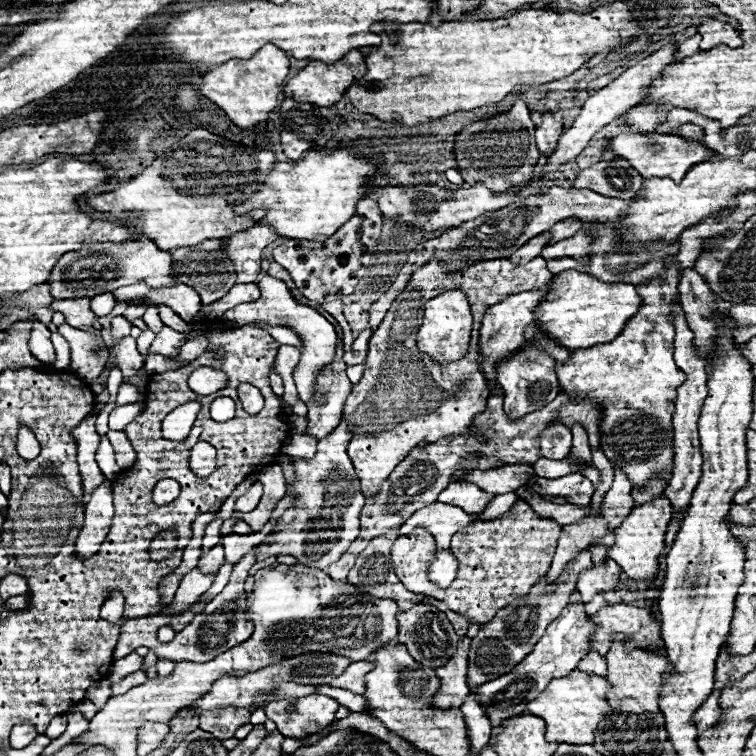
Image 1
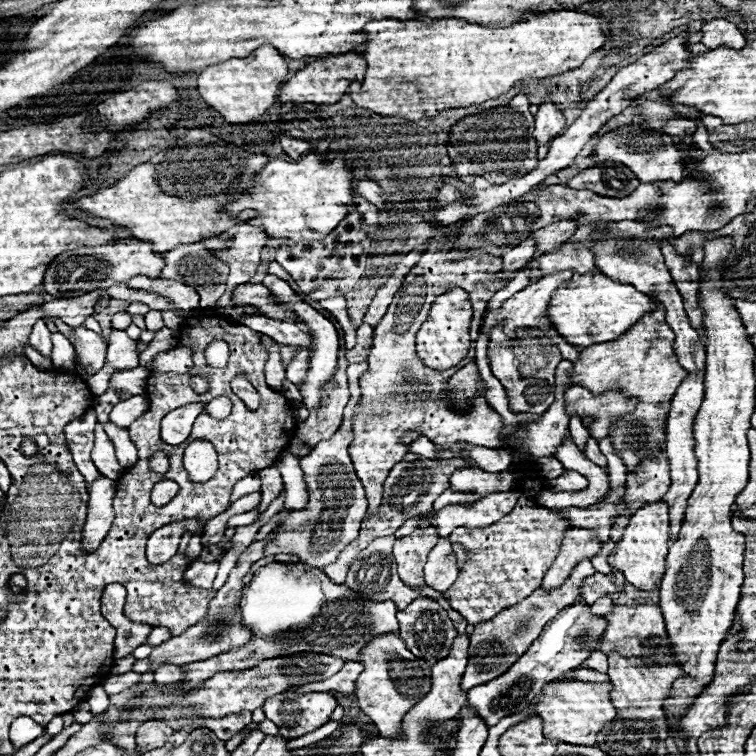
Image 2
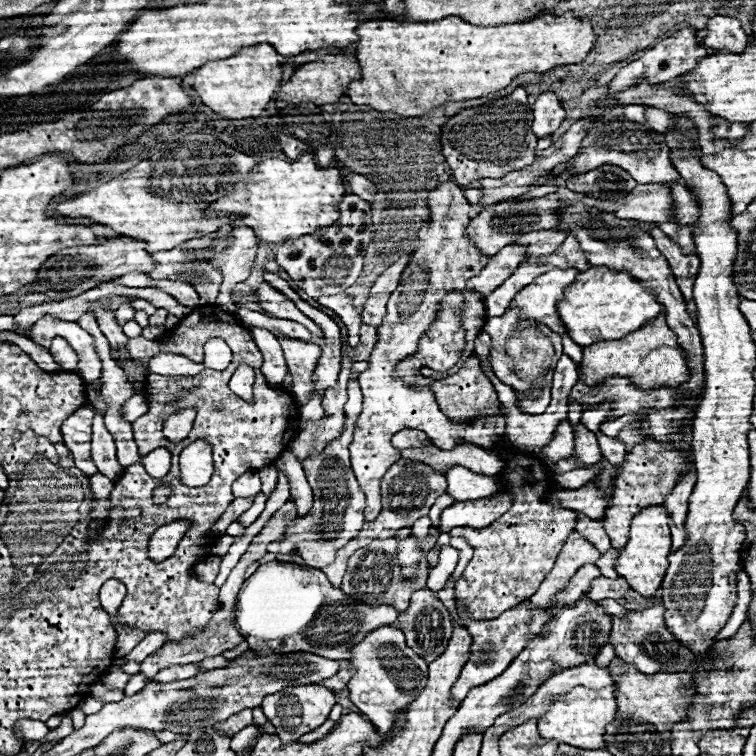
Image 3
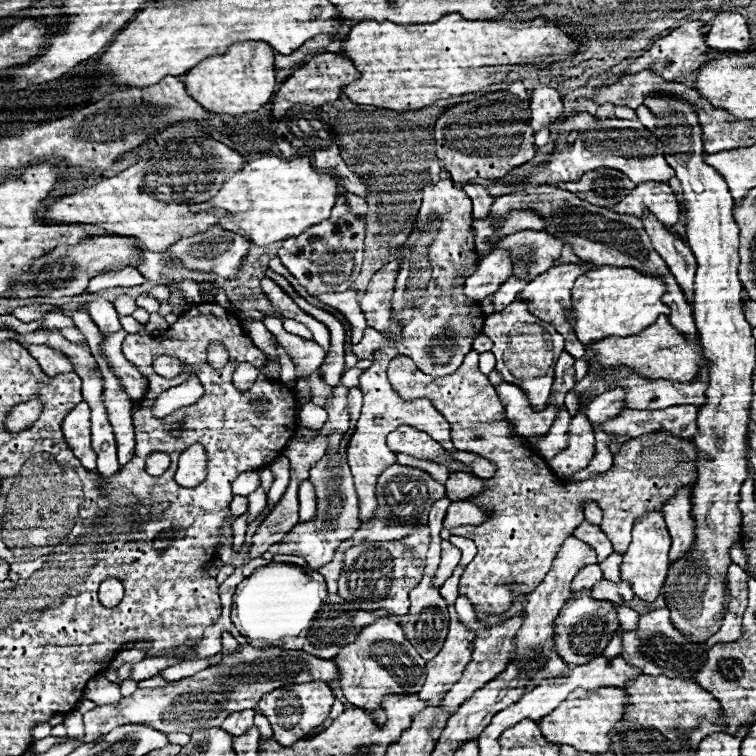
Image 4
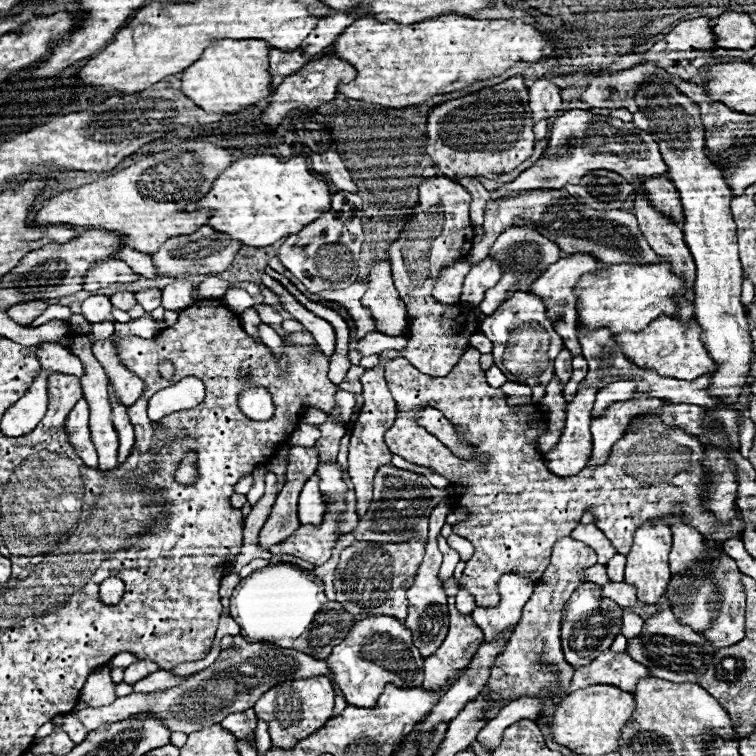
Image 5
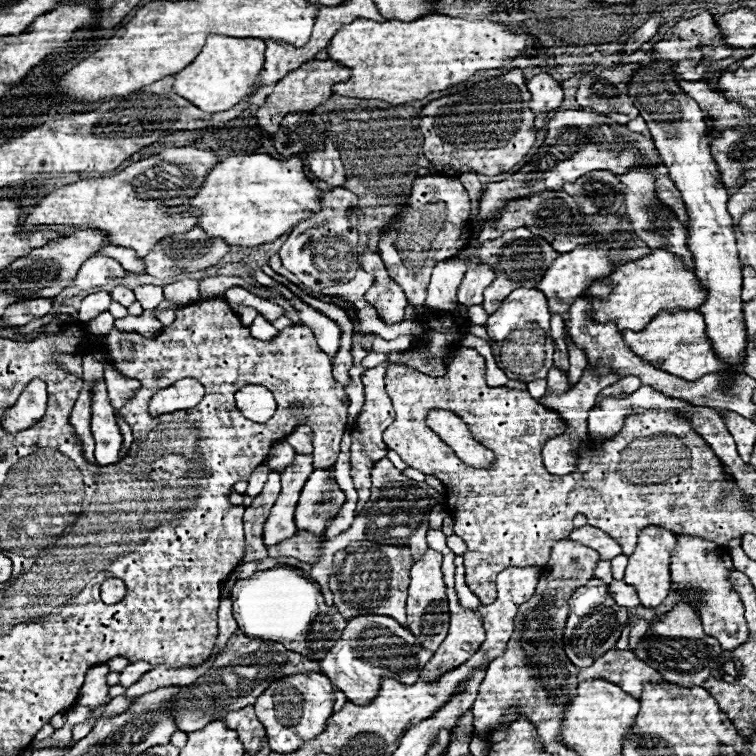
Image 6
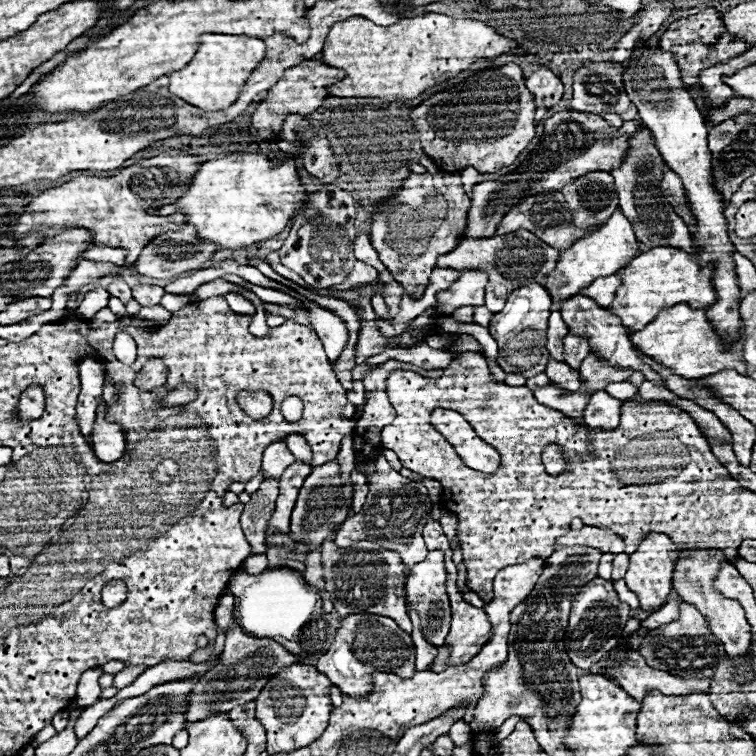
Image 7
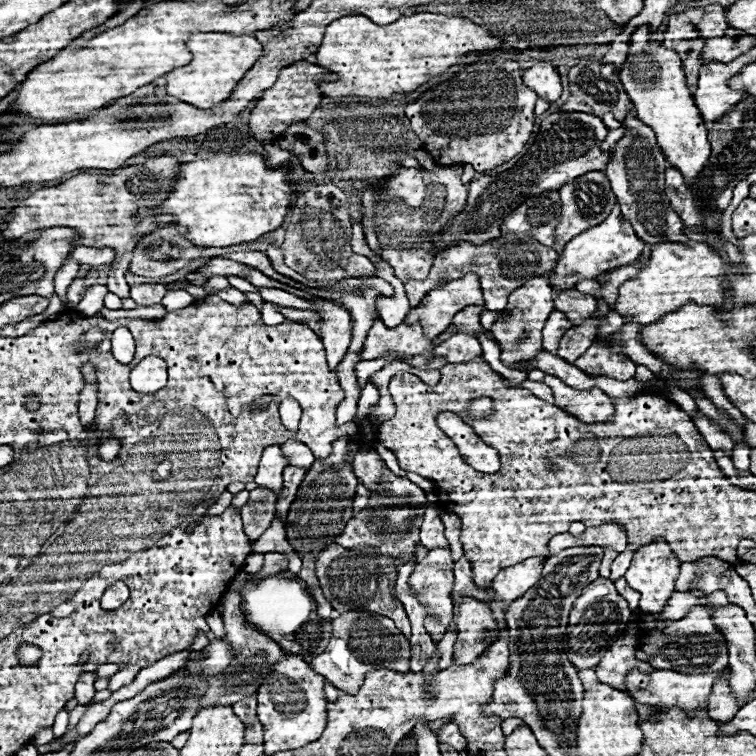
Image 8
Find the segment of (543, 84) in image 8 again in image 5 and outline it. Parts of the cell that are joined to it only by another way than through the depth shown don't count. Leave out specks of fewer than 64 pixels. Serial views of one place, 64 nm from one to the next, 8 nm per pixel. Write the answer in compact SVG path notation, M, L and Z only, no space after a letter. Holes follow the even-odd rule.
M538 78L536 82L532 82L530 90L530 112L532 112L532 120L546 120L550 116L554 116L558 110L562 110L562 98L560 98L560 88L554 86L548 78Z

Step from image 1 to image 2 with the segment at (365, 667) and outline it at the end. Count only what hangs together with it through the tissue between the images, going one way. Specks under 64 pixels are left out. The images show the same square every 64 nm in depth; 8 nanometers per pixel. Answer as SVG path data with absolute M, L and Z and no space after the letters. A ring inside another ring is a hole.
M346 662L342 666L342 670L338 674L334 674L332 678L328 680L322 680L322 682L312 682L308 686L294 686L290 690L296 690L296 692L344 692L344 694L350 694L352 688L354 688L354 682L356 682L356 676L358 672L362 672L362 666L358 662Z

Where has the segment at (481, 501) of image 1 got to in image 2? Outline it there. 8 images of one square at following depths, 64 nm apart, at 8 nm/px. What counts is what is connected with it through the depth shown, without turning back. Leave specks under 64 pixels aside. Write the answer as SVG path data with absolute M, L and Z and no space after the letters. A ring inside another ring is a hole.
M448 488L446 492L442 492L442 496L434 502L434 512L438 512L438 508L444 508L451 504L472 504L472 500L480 500L480 496L462 496L462 492L452 492L452 488Z

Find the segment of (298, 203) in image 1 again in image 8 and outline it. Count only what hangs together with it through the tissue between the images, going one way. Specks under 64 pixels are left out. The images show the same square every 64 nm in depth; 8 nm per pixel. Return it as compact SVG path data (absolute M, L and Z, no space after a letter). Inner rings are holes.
M218 154L210 160L184 162L174 178L174 190L162 206L174 216L170 224L184 226L186 238L194 246L234 246L260 238L276 230L296 196L286 176L288 166L268 170L258 154Z

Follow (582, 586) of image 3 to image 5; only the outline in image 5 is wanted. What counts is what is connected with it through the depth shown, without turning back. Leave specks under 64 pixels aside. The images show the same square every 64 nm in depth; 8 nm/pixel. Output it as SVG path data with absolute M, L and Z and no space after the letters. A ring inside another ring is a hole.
M596 564L596 566L592 566L592 568L588 568L588 572L586 572L586 582L596 582L596 584L606 584L606 582L610 582L610 578L608 578L608 572L606 572L606 566L604 564Z

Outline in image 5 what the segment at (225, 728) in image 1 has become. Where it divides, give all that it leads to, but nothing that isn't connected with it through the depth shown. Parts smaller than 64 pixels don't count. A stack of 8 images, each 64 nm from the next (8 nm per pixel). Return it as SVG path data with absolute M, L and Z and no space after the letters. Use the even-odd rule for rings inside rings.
M248 708L244 712L228 714L222 720L222 728L230 730L238 740L254 740L256 724L258 724L258 718L256 718L256 714L254 714L252 708Z

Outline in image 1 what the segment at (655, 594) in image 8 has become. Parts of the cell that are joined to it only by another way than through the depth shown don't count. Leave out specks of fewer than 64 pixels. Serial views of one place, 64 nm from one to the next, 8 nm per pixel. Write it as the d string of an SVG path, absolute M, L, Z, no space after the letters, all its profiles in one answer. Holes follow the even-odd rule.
M652 500L652 504L642 504L640 508L632 508L632 512L622 520L622 524L614 530L616 544L608 548L610 560L614 560L628 578L636 582L654 582L660 572L660 556L664 552L664 534L666 526L672 520L672 506L668 500Z

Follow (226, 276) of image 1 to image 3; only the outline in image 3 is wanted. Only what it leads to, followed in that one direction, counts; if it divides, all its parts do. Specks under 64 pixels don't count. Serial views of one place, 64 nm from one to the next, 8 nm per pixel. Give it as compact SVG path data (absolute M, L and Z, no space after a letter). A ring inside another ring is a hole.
M180 248L168 252L154 252L150 256L154 260L152 272L146 272L150 278L188 282L198 290L202 306L214 304L222 284L222 274L218 268L210 266L208 262L194 262L196 256L192 256L192 252L184 254Z

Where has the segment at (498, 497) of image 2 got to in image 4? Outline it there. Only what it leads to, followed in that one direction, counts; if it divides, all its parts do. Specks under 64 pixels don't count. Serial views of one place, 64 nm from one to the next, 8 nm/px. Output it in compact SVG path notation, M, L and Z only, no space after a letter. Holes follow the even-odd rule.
M460 500L460 502L452 502L446 518L444 518L444 528L454 528L454 526L466 526L466 524L480 524L484 522L482 518L486 516L486 512L482 508L476 508L476 504Z

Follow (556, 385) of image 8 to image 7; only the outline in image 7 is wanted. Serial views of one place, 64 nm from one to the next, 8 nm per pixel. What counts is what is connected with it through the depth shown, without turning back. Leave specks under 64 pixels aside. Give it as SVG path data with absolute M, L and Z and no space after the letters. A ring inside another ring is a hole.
M604 390L594 392L584 408L584 424L590 428L616 428L620 422L620 404L620 400L608 396Z

